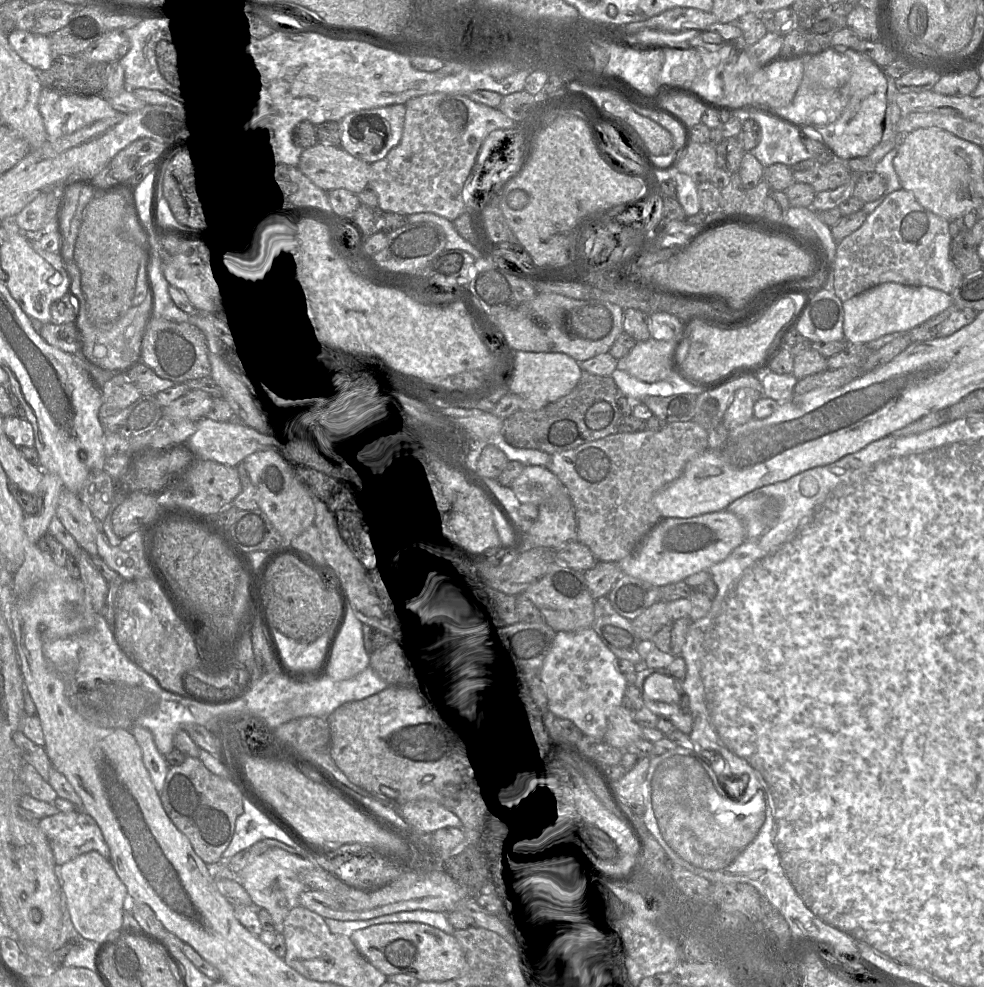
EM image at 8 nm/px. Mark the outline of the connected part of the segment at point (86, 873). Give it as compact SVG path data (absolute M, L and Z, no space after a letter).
M96 851L79 855L61 866L60 876L72 923L82 937L105 944L123 934L123 914L129 895L110 859Z

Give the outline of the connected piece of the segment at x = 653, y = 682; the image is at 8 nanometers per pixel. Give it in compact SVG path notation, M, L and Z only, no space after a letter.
M667 669L654 673L644 684L644 694L649 699L665 703L680 703L684 691L679 679Z

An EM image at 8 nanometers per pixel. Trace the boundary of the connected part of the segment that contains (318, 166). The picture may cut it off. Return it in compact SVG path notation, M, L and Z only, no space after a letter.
M320 142L303 150L297 168L324 191L343 188L357 194L370 178L370 164L341 147Z

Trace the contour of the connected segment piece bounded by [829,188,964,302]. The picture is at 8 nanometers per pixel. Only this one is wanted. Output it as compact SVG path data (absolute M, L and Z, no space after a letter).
M905 189L894 191L862 226L837 243L829 286L841 301L881 283L928 286L950 294L964 277L950 259L949 221L924 208Z

